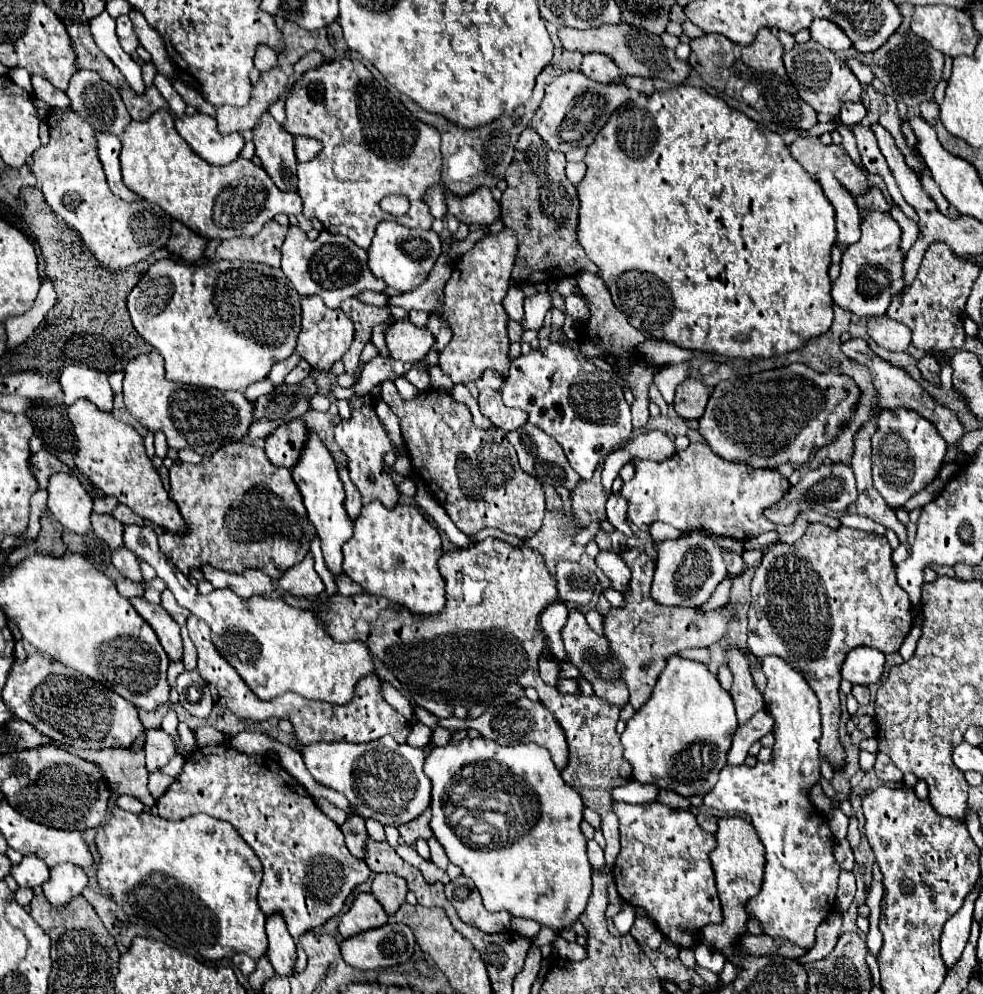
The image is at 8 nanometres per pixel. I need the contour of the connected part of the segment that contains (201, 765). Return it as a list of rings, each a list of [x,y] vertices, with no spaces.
[[[230,745],[200,747],[186,759],[182,773],[156,801],[156,807],[160,817],[170,821],[182,821],[196,813],[206,813],[210,817],[232,823],[242,839],[254,847],[258,859],[264,865],[264,879],[258,891],[258,905],[262,913],[266,917],[276,913],[282,915],[288,933],[294,939],[304,935],[304,927],[320,927],[330,917],[334,917],[342,909],[352,889],[362,885],[370,875],[368,865],[346,849],[340,827],[328,819],[318,809],[312,795],[288,771],[284,771],[278,761],[268,755],[244,755]]]

